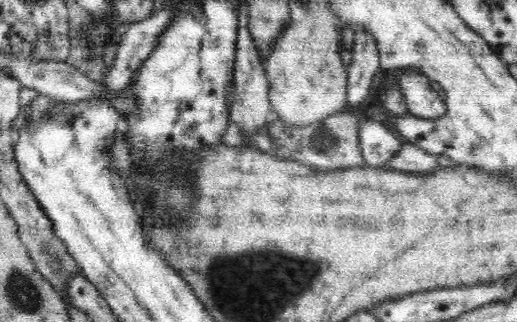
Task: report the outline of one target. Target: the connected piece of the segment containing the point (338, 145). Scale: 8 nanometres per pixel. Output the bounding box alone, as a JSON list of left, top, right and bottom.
[269,112,366,171]

